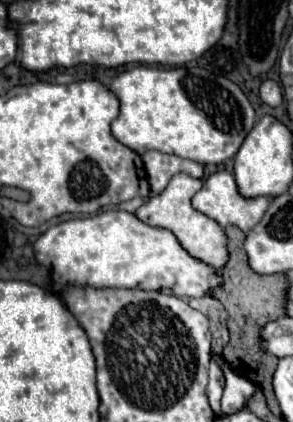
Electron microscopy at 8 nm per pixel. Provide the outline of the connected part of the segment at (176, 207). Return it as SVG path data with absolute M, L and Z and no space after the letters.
M181 172L175 174L169 182L169 186L161 192L151 196L135 214L137 218L145 220L151 226L161 226L161 228L169 228L177 240L181 242L181 246L191 254L197 256L199 260L205 260L207 264L213 264L215 268L223 268L229 260L229 250L227 250L227 234L223 230L221 224L217 224L217 220L205 216L203 212L197 212L191 206L191 198L195 196L195 192L199 192L203 186L201 180Z

